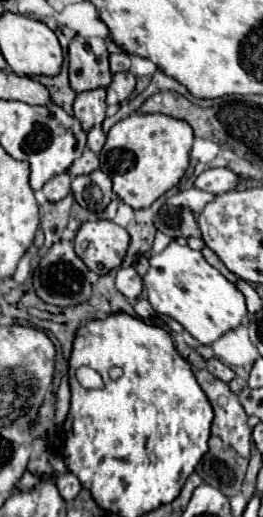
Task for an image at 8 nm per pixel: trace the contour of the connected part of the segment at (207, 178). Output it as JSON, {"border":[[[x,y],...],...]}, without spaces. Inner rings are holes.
{"border":[[[205,169],[193,183],[195,189],[207,191],[207,193],[227,193],[231,189],[235,189],[235,185],[239,183],[239,175],[233,173],[231,169]]]}

